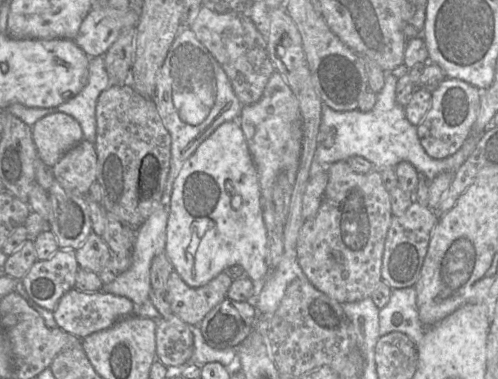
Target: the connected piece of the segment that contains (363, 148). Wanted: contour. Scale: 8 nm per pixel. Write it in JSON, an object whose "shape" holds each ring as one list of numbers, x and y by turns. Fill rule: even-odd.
{"shape":[[385,72,385,84,376,94,376,103,368,112,359,109,339,112,322,104,321,121,317,134,317,146,310,167,310,176,315,170,326,169,330,164,346,160,351,156,361,156,371,162,375,170,383,170,402,162,411,163,422,177,433,180,443,172,455,173,475,149,481,134,471,133,461,148,444,159,430,157,422,147,417,134,417,126,406,117,404,107,396,101,395,90,398,78]]}

